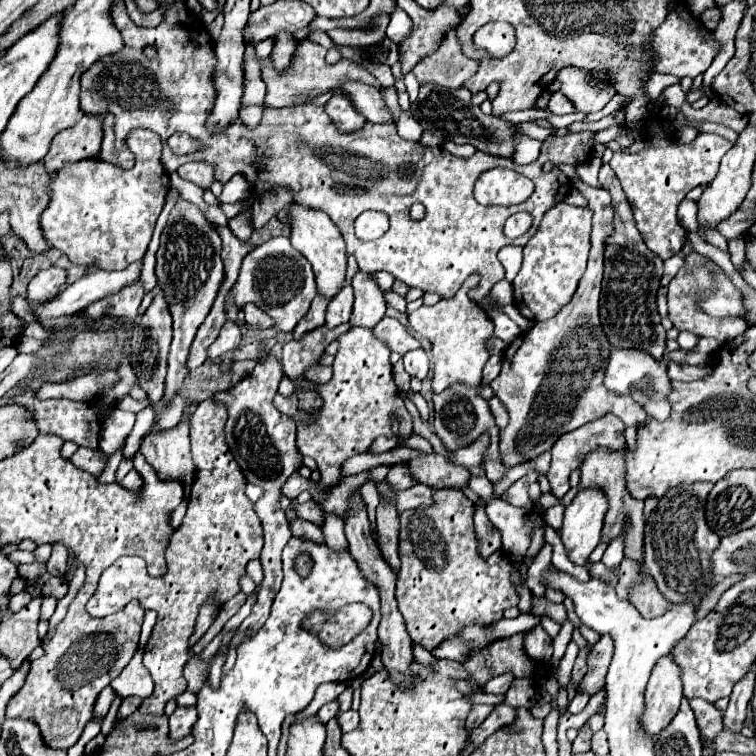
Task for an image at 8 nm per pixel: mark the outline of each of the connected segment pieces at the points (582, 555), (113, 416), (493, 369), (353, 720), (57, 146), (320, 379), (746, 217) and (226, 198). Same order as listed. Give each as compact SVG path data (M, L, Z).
M581 488L575 500L565 508L561 540L575 564L585 564L601 540L601 526L609 510L607 496L601 488Z
M115 408L101 426L101 442L99 442L101 450L105 450L109 456L115 450L121 450L125 438L133 429L135 420L134 413Z
M489 360L482 372L482 384L489 384L497 374L499 374L499 370L501 370L501 360Z
M352 709L340 712L337 716L337 721L341 728L342 733L348 733L354 730L359 723L359 714Z
M83 114L79 122L71 128L59 132L45 156L45 166L49 172L61 170L73 162L93 158L103 140L103 118L95 114Z
M313 364L305 370L305 376L312 382L325 384L329 382L332 376L332 368L330 366L321 366Z
M737 210L735 214L731 214L727 220L723 220L717 230L721 236L725 238L741 238L745 234L745 230L755 222L755 214L749 212L741 212Z
M235 174L223 188L223 194L219 198L221 204L225 202L237 202L237 200L245 200L251 196L251 188L249 188L249 182L243 174Z

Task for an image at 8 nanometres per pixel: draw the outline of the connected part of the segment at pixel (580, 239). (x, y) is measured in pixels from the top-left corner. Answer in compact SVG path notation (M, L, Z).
M565 202L555 204L543 214L543 220L533 238L523 248L523 266L513 280L515 306L531 322L549 320L569 298L573 296L577 282L587 266L591 234L591 210L569 206Z

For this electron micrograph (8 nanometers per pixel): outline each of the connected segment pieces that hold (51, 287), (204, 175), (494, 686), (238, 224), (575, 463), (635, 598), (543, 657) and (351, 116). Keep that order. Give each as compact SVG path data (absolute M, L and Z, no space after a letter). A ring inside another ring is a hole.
M53 264L53 266L41 270L41 272L29 282L27 300L45 302L45 300L53 298L65 282L67 282L67 270Z
M201 160L201 162L187 162L187 164L177 168L177 174L183 180L189 180L189 182L201 186L203 190L209 190L211 184L215 182L215 166L205 162L205 160Z
M510 672L499 675L487 682L484 686L484 692L488 694L505 693L510 688L513 680L514 676Z
M237 214L233 220L229 220L229 228L243 242L247 242L251 238L251 234L253 234L253 230L251 230L251 226L247 222L247 214Z
M605 414L603 418L595 420L595 422L589 422L589 426L581 426L565 436L561 436L553 450L551 450L551 470L547 472L547 480L551 482L551 488L553 488L553 494L557 498L561 498L571 486L569 486L569 474L573 470L579 468L579 464L583 462L587 450L593 450L593 448L599 448L599 446L605 446L605 448L611 448L611 450L617 450L621 446L625 446L625 424L615 416L615 414Z
M645 574L645 582L631 590L631 602L637 606L643 618L661 616L671 608L671 604L659 594L653 578L649 578L647 574Z
M541 624L525 632L525 650L531 658L547 662L553 655L552 638L543 630Z
M333 96L327 104L325 104L327 114L333 118L335 126L343 132L355 132L357 128L363 128L365 118L361 118L361 114L357 114L351 106L351 102L345 96Z

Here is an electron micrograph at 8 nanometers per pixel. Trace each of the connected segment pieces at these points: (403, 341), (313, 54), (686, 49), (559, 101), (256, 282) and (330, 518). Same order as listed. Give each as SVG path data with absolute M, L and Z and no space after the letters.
M384 316L375 324L373 334L375 334L375 338L383 340L391 352L403 354L405 350L413 350L413 348L421 346L398 320L389 316Z
M303 40L297 48L297 58L293 60L293 64L289 66L289 70L285 70L283 74L279 74L269 60L263 60L261 64L261 72L263 72L263 80L267 84L267 96L265 96L265 104L271 108L283 108L289 104L299 104L303 102L307 96L319 96L323 92L329 92L331 88L335 88L339 82L343 80L359 80L365 84L371 84L375 88L381 88L377 78L373 74L369 74L361 64L355 64L351 60L341 58L337 64L329 66L325 62L325 48L313 40Z
M669 12L667 18L665 18L665 22L655 32L653 48L655 48L655 54L659 58L657 64L655 64L655 68L653 68L653 72L675 74L677 78L683 78L683 76L695 78L697 74L705 72L709 68L709 64L713 62L715 54L719 52L719 42L713 36L711 36L709 42L705 42L691 24L687 24L685 20L681 20L675 12Z
M551 92L549 94L549 102L547 102L547 108L551 114L569 114L569 112L575 112L575 106L559 92Z
M279 236L279 238L269 238L265 244L253 248L245 256L233 292L239 308L243 308L243 304L247 302L253 302L263 312L275 318L277 330L291 332L299 322L299 318L309 310L309 304L317 294L317 286L315 286L315 274L307 258L301 256L297 250L293 250L289 238Z
M325 512L325 524L321 526L321 530L323 530L323 536L325 536L327 546L331 546L335 550L347 548L345 532L343 532L343 526L341 526L341 518L337 514Z

